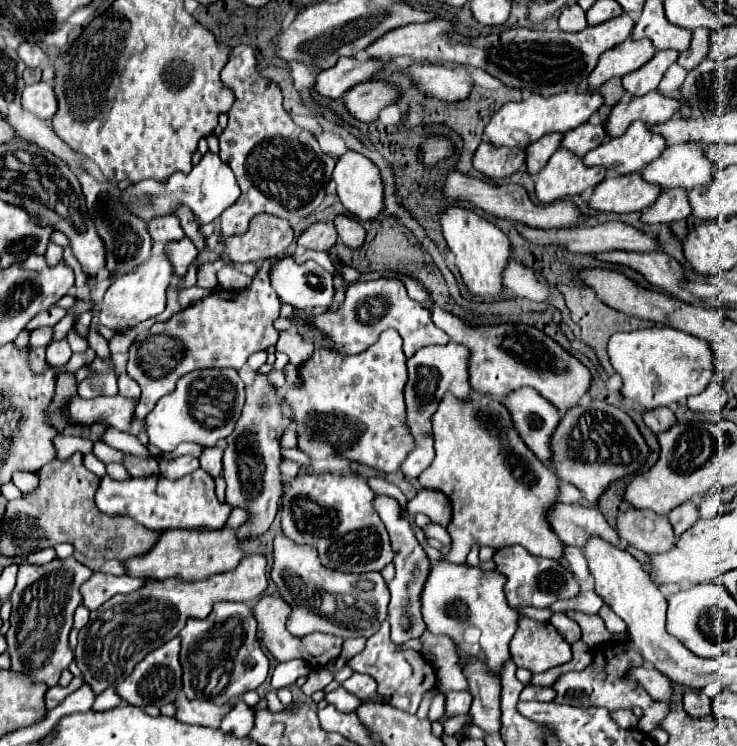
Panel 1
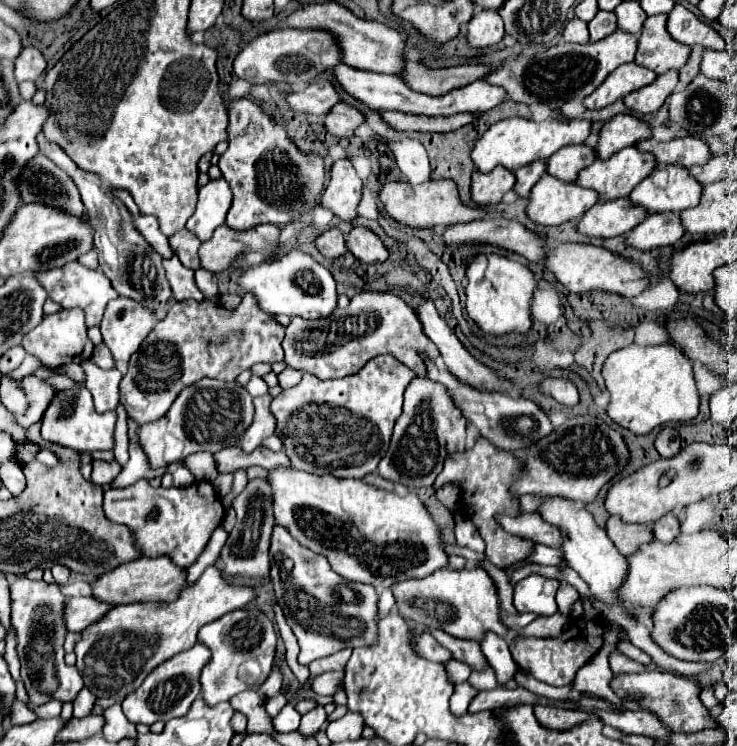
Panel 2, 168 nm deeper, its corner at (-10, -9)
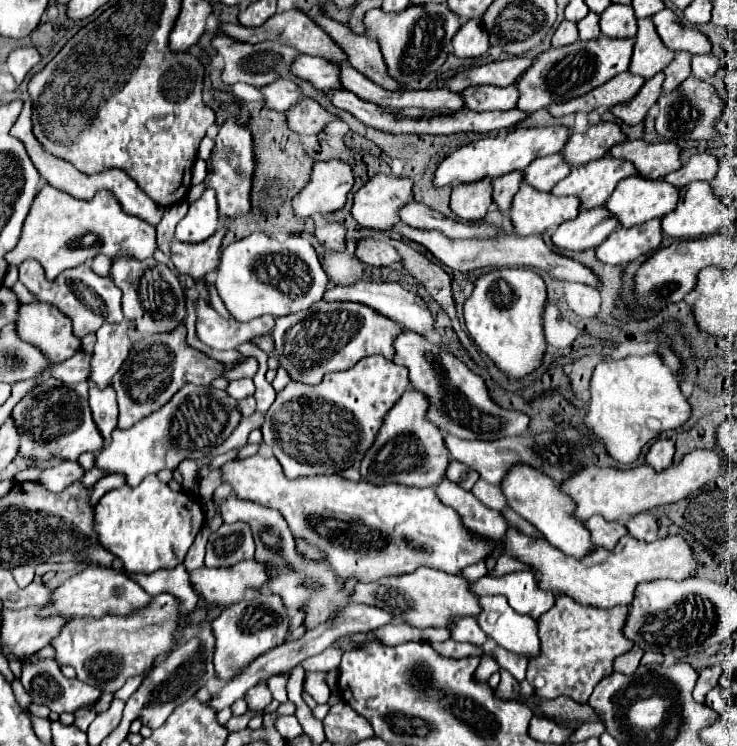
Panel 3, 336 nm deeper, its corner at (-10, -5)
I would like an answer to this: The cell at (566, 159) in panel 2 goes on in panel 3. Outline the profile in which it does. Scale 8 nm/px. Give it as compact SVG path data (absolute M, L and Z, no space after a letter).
M551 154L547 158L537 158L525 168L525 182L535 186L537 190L551 190L563 176L567 176L571 168L563 162L563 154Z

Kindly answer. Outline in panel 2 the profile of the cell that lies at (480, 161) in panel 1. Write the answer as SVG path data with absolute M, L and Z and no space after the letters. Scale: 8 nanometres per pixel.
M497 166L495 170L487 174L473 174L471 176L471 200L475 206L499 204L503 194L509 192L513 184L515 184L513 172L503 170L503 166Z

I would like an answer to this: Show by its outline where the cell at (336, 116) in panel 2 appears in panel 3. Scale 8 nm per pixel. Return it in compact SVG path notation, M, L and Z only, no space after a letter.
M303 98L299 104L295 104L289 114L287 114L287 122L289 128L297 134L311 134L317 136L325 130L325 126L335 120L337 116L329 114L321 104L317 104L311 98Z

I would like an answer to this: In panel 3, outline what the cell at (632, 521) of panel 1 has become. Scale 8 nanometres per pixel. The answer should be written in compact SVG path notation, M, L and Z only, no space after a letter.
M591 516L585 526L591 530L593 544L609 550L615 546L615 542L619 542L619 538L627 534L627 528L621 522L609 522L603 516Z

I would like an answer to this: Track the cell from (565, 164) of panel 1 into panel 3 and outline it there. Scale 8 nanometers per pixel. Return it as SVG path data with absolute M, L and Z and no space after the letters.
M521 184L519 192L513 198L511 220L517 234L543 234L555 230L565 220L571 220L579 214L579 198L575 196L555 196L551 192L531 190L531 186Z

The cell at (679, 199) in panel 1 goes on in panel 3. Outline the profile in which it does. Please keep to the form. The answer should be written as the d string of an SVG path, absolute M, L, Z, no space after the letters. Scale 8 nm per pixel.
M655 218L655 222L645 222L643 226L631 226L631 230L617 228L603 244L597 246L597 258L607 264L627 264L651 250L657 250L663 240L663 230L661 230L661 218Z

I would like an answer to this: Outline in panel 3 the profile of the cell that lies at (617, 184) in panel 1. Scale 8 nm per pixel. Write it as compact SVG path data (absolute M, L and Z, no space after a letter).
M603 206L595 210L581 210L577 218L563 222L555 234L553 234L553 244L557 248L565 250L587 250L599 246L607 234L611 234L619 222L603 210Z

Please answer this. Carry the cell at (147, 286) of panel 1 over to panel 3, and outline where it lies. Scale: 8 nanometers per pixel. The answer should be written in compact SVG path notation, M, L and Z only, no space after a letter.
M123 320L117 324L107 324L97 332L97 344L91 360L91 378L99 388L105 388L113 374L119 370L127 358L133 342L129 332L135 330L135 322Z

